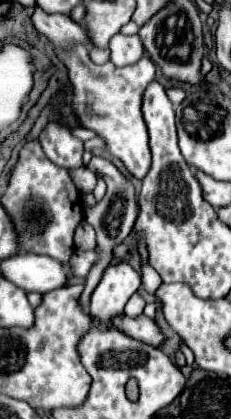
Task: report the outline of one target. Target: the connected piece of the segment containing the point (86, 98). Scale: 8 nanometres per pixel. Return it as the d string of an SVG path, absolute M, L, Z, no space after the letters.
M53 45L53 49L69 71L69 81L73 83L75 93L73 109L79 121L105 139L111 155L115 155L133 177L143 179L151 167L151 151L147 127L141 113L141 93L145 91L145 85L155 79L153 61L143 55L137 63L127 67L115 67L111 61L107 61L105 65L95 65L89 59L85 45L73 45L71 49L57 49Z

